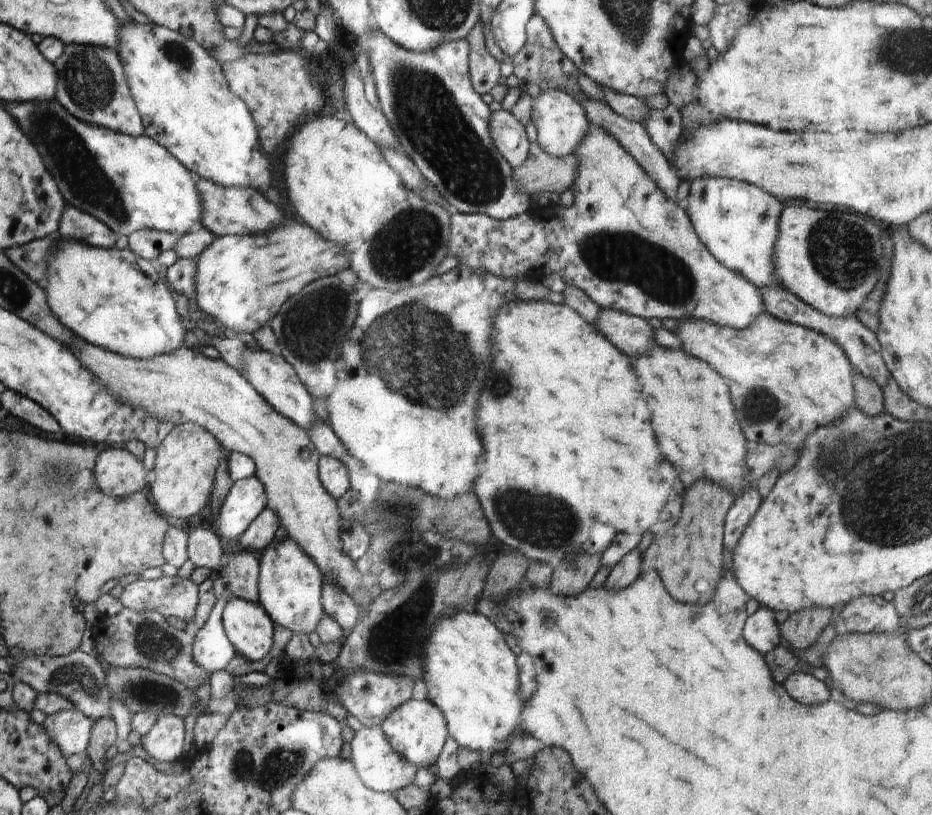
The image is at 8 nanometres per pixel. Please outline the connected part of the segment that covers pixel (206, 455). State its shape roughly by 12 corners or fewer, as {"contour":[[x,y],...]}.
{"contour":[[199,424],[172,427],[148,490],[186,520],[210,499],[223,446]]}

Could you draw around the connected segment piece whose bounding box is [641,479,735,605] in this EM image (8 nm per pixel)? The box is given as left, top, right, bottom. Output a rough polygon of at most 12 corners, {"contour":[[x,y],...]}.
{"contour":[[696,480],[641,575],[703,605],[721,577],[735,494]]}

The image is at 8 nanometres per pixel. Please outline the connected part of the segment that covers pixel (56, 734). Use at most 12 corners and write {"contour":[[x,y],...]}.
{"contour":[[48,715],[43,727],[64,756],[87,750],[94,720]]}

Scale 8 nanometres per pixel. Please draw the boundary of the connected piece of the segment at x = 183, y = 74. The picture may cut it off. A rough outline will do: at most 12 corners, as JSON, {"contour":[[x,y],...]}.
{"contour":[[120,22],[144,135],[196,178],[266,194],[270,162],[219,62]]}

